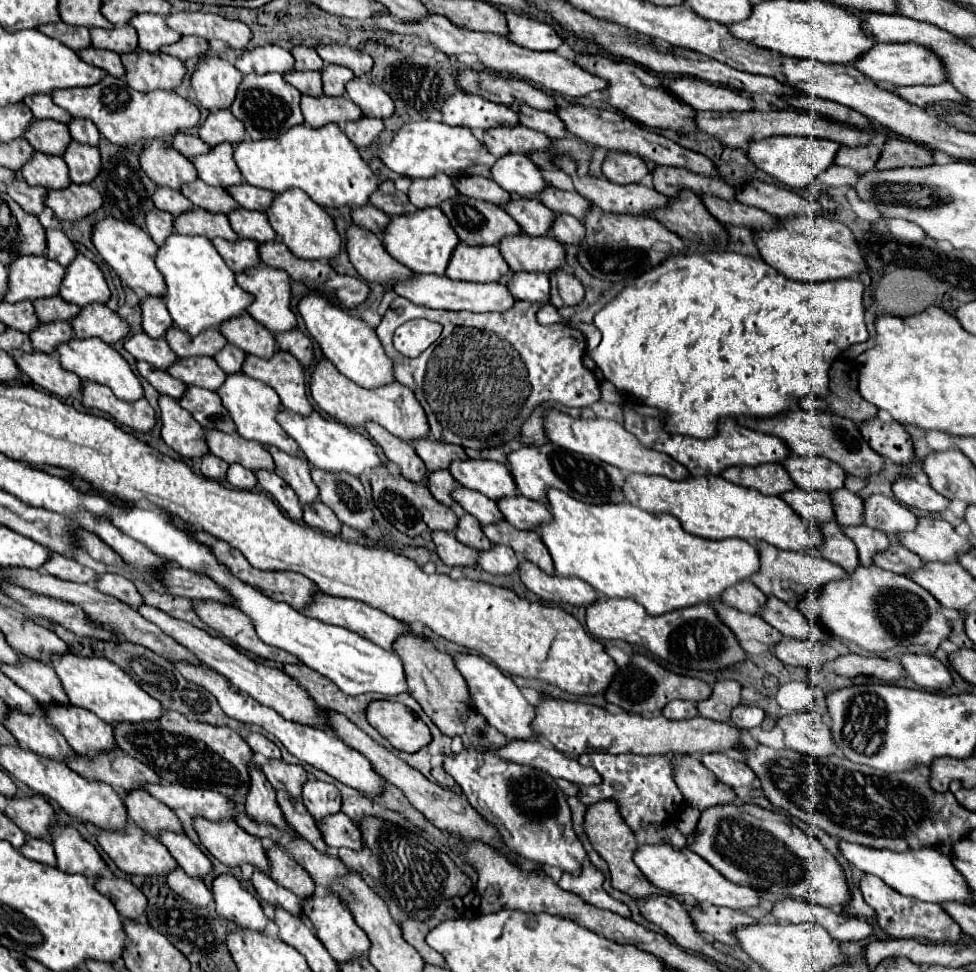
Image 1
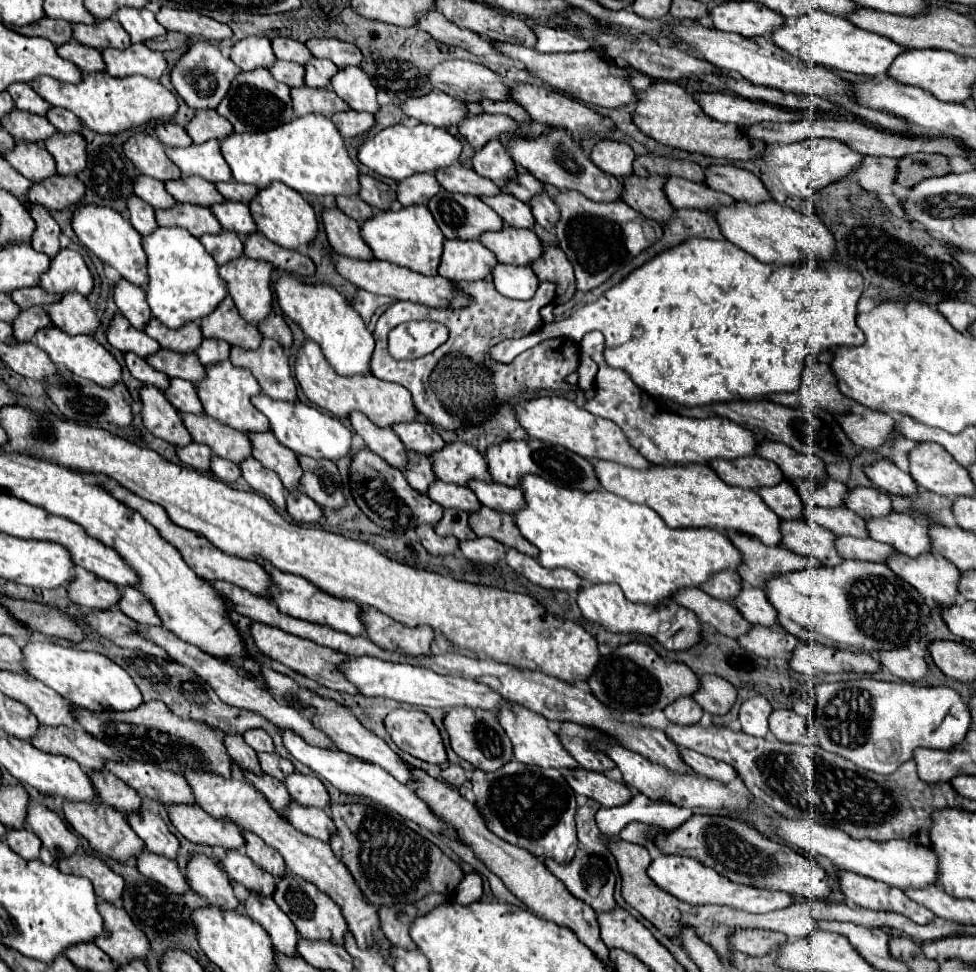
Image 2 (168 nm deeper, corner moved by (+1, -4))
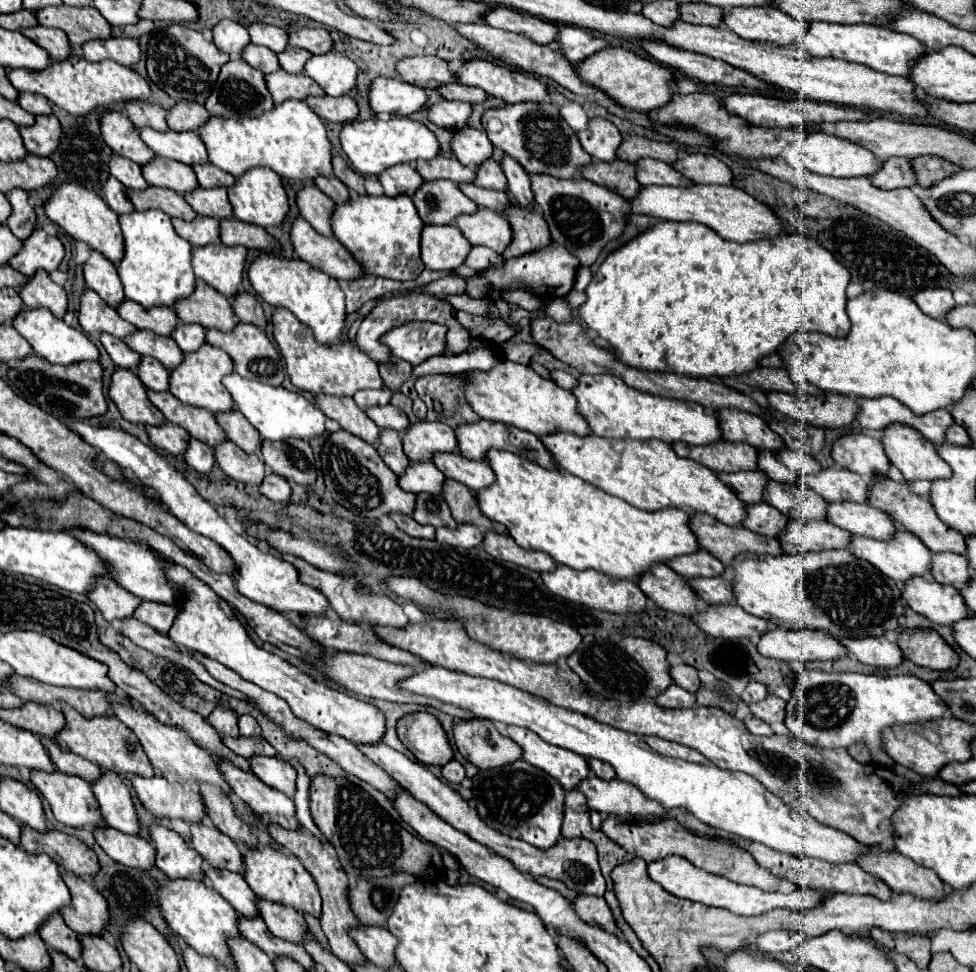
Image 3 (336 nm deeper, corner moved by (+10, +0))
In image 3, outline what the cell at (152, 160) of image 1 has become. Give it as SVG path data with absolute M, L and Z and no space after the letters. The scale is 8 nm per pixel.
M106 111L100 117L100 133L108 147L138 165L148 163L154 157L154 151L146 147L146 143L140 139L134 123L118 111Z

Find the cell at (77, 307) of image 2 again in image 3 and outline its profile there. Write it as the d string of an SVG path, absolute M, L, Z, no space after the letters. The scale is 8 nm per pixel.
M36 271L28 279L28 287L20 289L20 299L28 309L34 307L48 307L54 317L62 319L66 309L68 309L68 299L66 293L60 285L56 285L46 271Z

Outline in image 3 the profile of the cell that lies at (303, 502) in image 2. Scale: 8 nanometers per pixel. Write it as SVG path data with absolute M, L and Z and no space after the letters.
M268 473L264 477L264 483L260 483L258 489L262 495L266 495L268 499L272 499L276 503L286 503L286 501L290 501L290 495L292 495L288 481L280 479L280 475L276 475L276 473Z

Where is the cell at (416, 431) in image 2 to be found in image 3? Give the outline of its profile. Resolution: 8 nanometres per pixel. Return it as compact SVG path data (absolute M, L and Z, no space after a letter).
M382 405L382 407L368 407L366 415L380 427L380 429L394 429L398 433L404 433L410 425L404 411L396 409L394 405Z

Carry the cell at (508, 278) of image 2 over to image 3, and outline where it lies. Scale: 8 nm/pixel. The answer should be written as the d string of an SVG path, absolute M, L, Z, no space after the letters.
M474 245L474 247L470 249L470 253L466 255L464 263L466 263L468 267L472 267L474 271L482 271L482 269L486 269L486 267L498 267L498 265L502 265L504 259L502 259L498 253L494 253L492 249L484 247L484 245Z

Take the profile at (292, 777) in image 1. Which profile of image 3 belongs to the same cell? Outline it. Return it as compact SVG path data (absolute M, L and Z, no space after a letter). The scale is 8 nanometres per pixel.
M222 735L222 743L230 751L234 751L236 755L242 755L246 759L250 759L252 755L268 755L268 757L276 755L274 747L264 737L260 737L260 735L250 735L250 737L242 737L242 735L238 735L238 737Z

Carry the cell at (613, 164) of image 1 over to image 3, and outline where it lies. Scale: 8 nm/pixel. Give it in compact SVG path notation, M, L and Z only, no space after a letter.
M592 119L584 131L578 131L578 141L586 153L600 161L612 161L616 157L616 149L622 143L620 131L608 119Z

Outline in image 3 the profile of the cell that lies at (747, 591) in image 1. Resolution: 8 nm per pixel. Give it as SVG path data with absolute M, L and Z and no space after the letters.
M704 549L696 551L696 555L684 555L684 559L676 559L676 563L666 563L666 565L686 579L718 577L724 573L724 565Z

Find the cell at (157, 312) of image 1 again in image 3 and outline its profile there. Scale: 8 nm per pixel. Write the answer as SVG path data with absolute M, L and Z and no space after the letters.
M90 249L90 257L82 265L82 269L84 269L86 285L92 291L96 291L106 303L116 307L124 299L124 289L122 289L118 273L116 273L116 267L102 253Z

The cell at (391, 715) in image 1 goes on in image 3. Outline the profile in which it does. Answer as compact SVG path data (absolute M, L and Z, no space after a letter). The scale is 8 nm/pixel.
M412 713L398 721L400 741L424 765L446 765L454 759L446 731L430 713Z

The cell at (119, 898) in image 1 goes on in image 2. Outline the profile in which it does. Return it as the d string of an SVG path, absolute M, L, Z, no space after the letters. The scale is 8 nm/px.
M77 853L73 857L61 859L57 863L57 867L63 873L73 873L77 877L87 877L99 899L107 901L107 903L121 903L123 899L123 891L125 891L125 881L121 875L113 873L103 861L99 861L93 855L83 855Z

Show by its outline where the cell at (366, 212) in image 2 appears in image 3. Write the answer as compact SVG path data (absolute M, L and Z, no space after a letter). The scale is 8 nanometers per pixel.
M328 177L328 179L314 179L314 183L316 183L316 187L318 187L320 191L324 191L328 197L332 197L336 205L346 203L346 201L350 199L346 185L344 185L340 179L336 179L336 177Z

